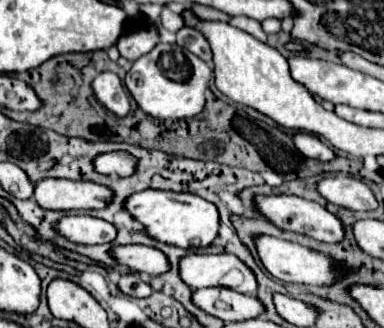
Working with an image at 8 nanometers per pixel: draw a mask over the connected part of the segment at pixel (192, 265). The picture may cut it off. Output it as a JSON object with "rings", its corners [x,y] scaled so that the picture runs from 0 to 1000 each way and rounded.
{"rings":[[[490,774],[469,793],[469,848],[505,884],[583,872],[651,902],[667,890],[656,823],[609,774]]]}

